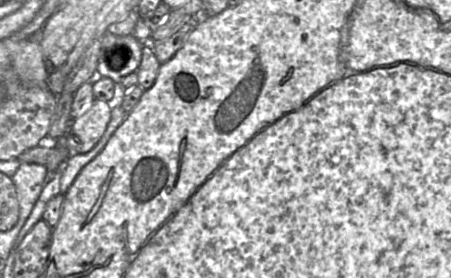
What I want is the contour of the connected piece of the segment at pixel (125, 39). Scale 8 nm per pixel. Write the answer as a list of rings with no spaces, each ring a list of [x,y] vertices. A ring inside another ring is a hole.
[[[106,31],[98,58],[97,76],[108,77],[116,84],[137,69],[142,59],[143,45],[132,34],[117,36]]]

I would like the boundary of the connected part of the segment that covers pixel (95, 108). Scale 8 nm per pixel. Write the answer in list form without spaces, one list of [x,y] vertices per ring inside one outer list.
[[[94,99],[91,108],[71,122],[64,138],[71,154],[85,154],[97,145],[110,122],[111,110],[108,102]]]

